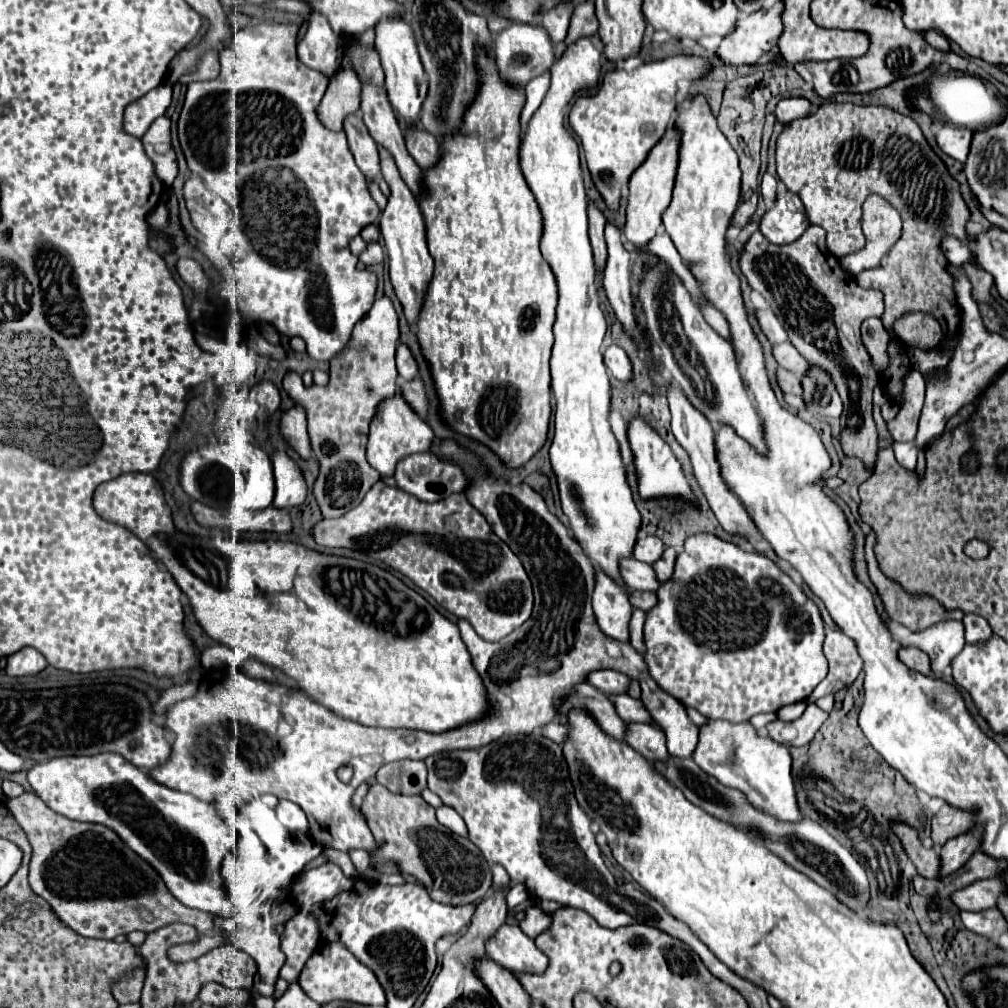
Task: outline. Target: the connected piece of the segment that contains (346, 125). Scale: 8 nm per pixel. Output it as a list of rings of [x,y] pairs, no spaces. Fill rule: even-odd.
[[[355,112],[349,114],[343,122],[343,130],[349,140],[349,148],[355,156],[357,166],[363,170],[367,180],[375,180],[379,174],[379,154],[377,154],[377,142],[367,132],[367,126],[363,118]]]

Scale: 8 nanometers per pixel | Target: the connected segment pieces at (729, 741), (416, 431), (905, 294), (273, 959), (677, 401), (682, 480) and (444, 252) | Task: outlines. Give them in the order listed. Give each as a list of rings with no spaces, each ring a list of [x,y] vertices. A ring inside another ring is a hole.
[[[707,720],[707,724],[699,726],[699,742],[691,758],[701,770],[719,778],[725,786],[743,790],[755,806],[763,806],[769,814],[789,822],[801,818],[791,780],[791,756],[787,746],[769,736],[761,736],[751,722],[733,724],[729,720]]]
[[[401,390],[395,392],[395,396],[385,398],[379,408],[375,418],[371,420],[371,434],[369,434],[369,444],[367,444],[367,460],[375,470],[379,470],[381,476],[391,476],[395,470],[395,464],[415,452],[427,452],[433,442],[433,430],[429,424],[409,406],[409,402],[403,398]]]
[[[825,102],[807,118],[791,122],[777,138],[777,174],[785,182],[787,190],[801,198],[811,224],[819,224],[825,228],[827,248],[833,256],[851,254],[865,246],[865,236],[861,232],[861,206],[869,194],[883,196],[901,214],[903,234],[899,242],[875,270],[863,270],[855,276],[861,288],[873,288],[885,294],[885,312],[881,320],[889,334],[889,364],[881,372],[879,384],[891,404],[901,404],[903,380],[913,370],[913,366],[907,348],[893,330],[893,324],[909,312],[933,314],[941,322],[943,338],[953,340],[961,322],[961,308],[955,294],[955,276],[949,272],[949,260],[945,258],[941,248],[941,240],[945,234],[955,236],[963,244],[967,244],[969,238],[967,220],[971,218],[971,212],[961,196],[959,182],[949,174],[945,162],[927,144],[927,138],[913,118],[899,114],[887,106],[857,106],[851,102]]]
[[[217,918],[217,926],[221,926],[227,932],[227,938],[231,944],[239,946],[243,952],[253,956],[257,962],[257,972],[263,983],[254,983],[255,988],[260,989],[259,994],[274,999],[275,982],[279,978],[279,970],[285,964],[285,954],[279,946],[279,934],[275,930],[263,930],[253,932],[251,928],[237,928],[237,920],[233,918]]]
[[[673,382],[667,388],[667,398],[669,398],[669,408],[671,408],[671,430],[677,438],[677,442],[681,442],[681,446],[687,450],[691,464],[693,464],[693,474],[695,474],[695,478],[697,478],[697,482],[699,482],[699,486],[701,486],[701,490],[703,490],[703,494],[711,506],[711,510],[715,512],[719,524],[731,534],[741,534],[745,538],[749,538],[749,536],[761,538],[757,528],[753,526],[747,510],[735,498],[735,494],[731,494],[731,490],[727,488],[727,484],[723,482],[723,478],[719,474],[719,464],[715,458],[715,444],[713,444],[713,430],[711,430],[707,416],[701,414],[695,406],[691,406],[689,398]]]
[[[641,418],[631,420],[629,442],[631,442],[631,450],[635,454],[635,468],[637,468],[637,476],[639,476],[639,494],[643,498],[659,498],[659,496],[679,494],[685,500],[693,500],[689,482],[681,470],[679,460],[675,458],[671,448],[663,442],[663,438],[657,432],[653,432],[651,426],[647,426],[647,422],[643,422]]]
[[[481,46],[475,48],[475,68],[479,86],[463,114],[461,138],[459,134],[445,136],[439,162],[423,170],[419,206],[425,218],[427,244],[435,260],[435,272],[427,284],[427,298],[423,298],[415,328],[423,354],[431,362],[447,424],[465,436],[477,438],[507,466],[517,468],[545,444],[547,436],[551,416],[551,328],[559,294],[555,274],[539,250],[543,214],[519,166],[520,118],[525,106],[525,90],[503,80],[493,54],[485,52]]]

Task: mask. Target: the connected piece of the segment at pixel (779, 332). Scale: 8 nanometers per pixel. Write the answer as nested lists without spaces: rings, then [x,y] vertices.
[[[759,308],[757,310],[757,320],[761,330],[765,332],[765,336],[769,338],[771,344],[783,344],[789,342],[789,336],[785,332],[785,328],[781,326],[781,322],[777,320],[777,316],[773,314],[771,308]]]

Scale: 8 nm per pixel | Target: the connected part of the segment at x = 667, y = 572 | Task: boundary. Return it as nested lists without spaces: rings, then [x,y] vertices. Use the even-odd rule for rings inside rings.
[[[665,548],[663,558],[659,558],[659,562],[655,562],[655,572],[659,574],[661,582],[667,582],[673,578],[675,572],[675,560],[677,560],[677,550],[675,548]]]

